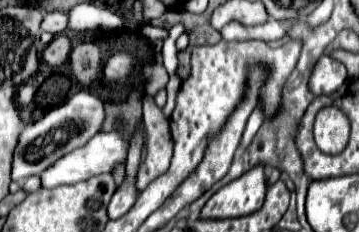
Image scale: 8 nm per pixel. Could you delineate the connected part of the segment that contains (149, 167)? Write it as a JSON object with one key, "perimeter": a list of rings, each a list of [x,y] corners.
{"perimeter":[[[151,102],[151,106],[145,104],[145,132],[147,132],[147,156],[139,166],[136,177],[136,188],[141,193],[148,185],[148,176],[157,174],[157,170],[167,170],[171,156],[173,156],[173,140],[169,132],[169,120],[163,116],[163,112]]]}

